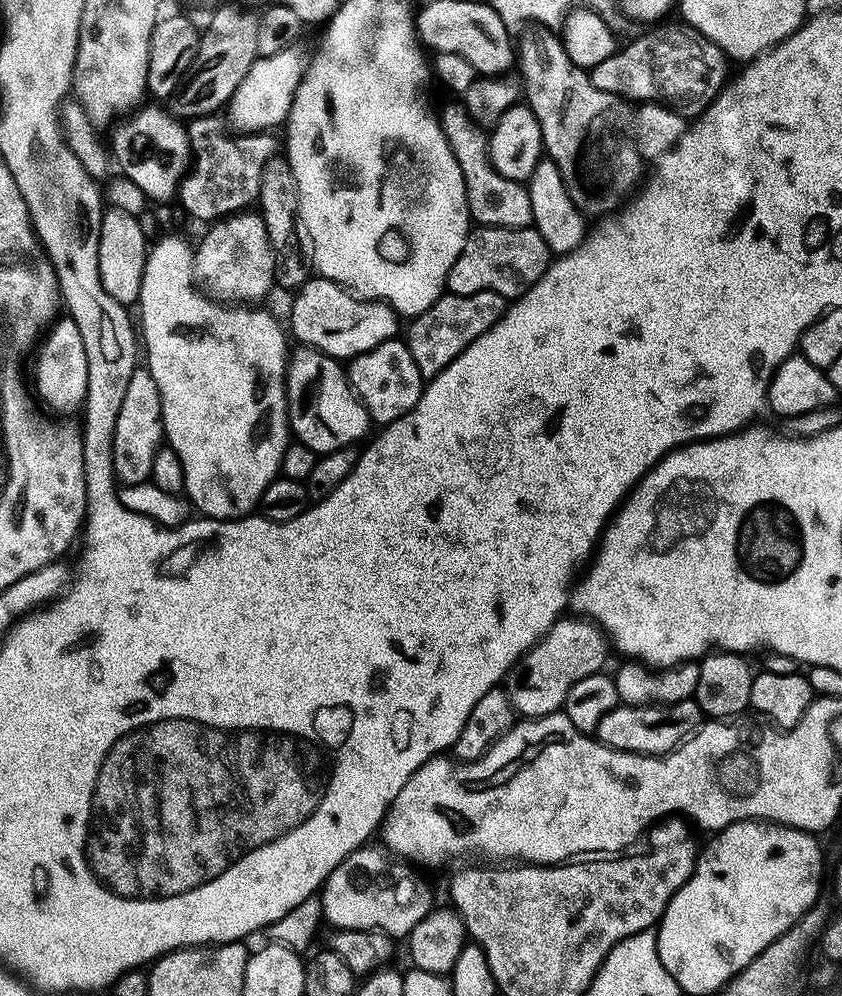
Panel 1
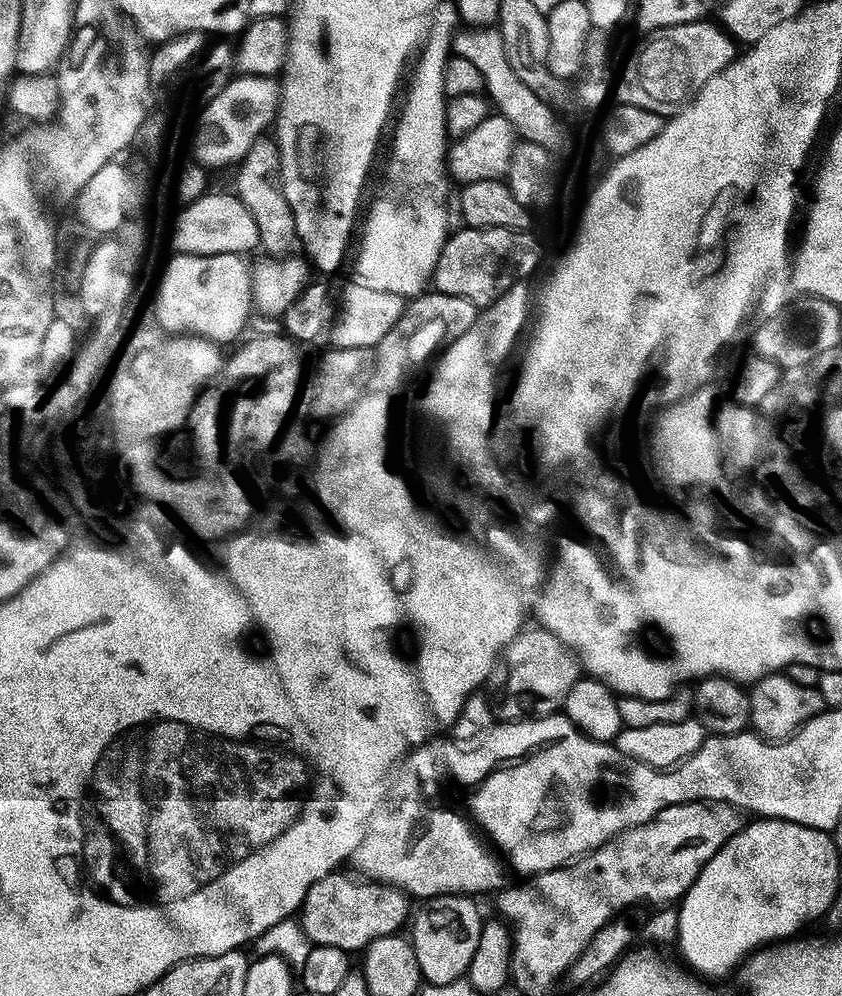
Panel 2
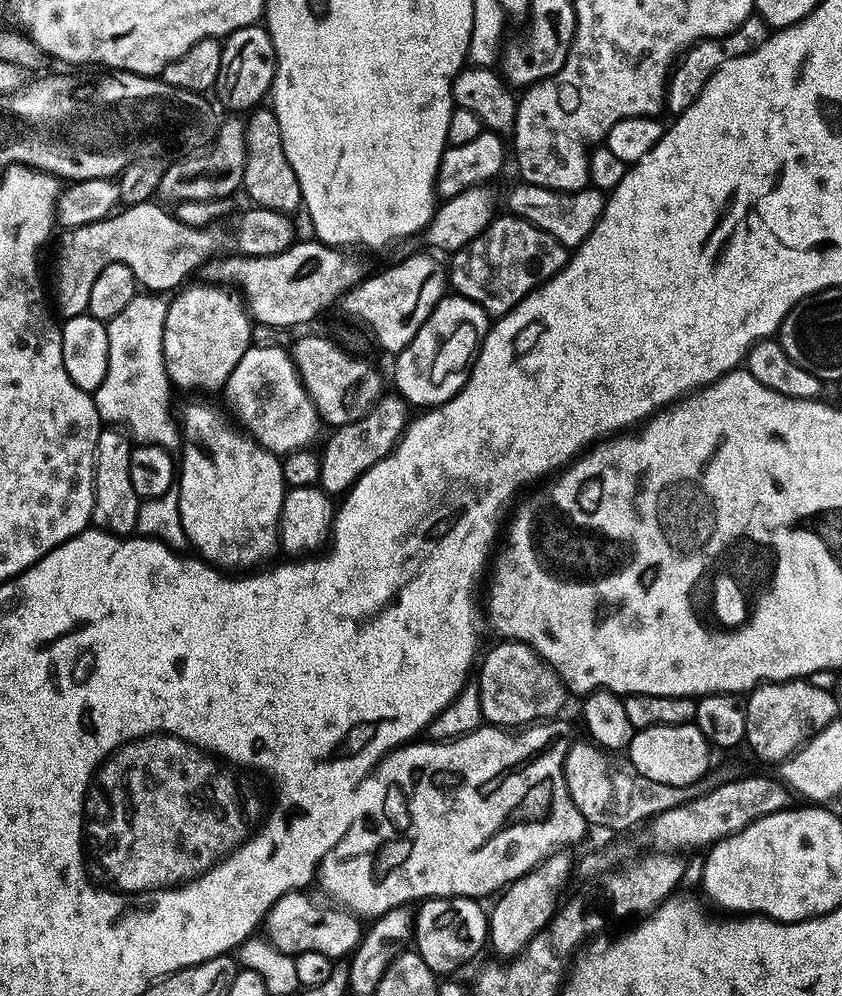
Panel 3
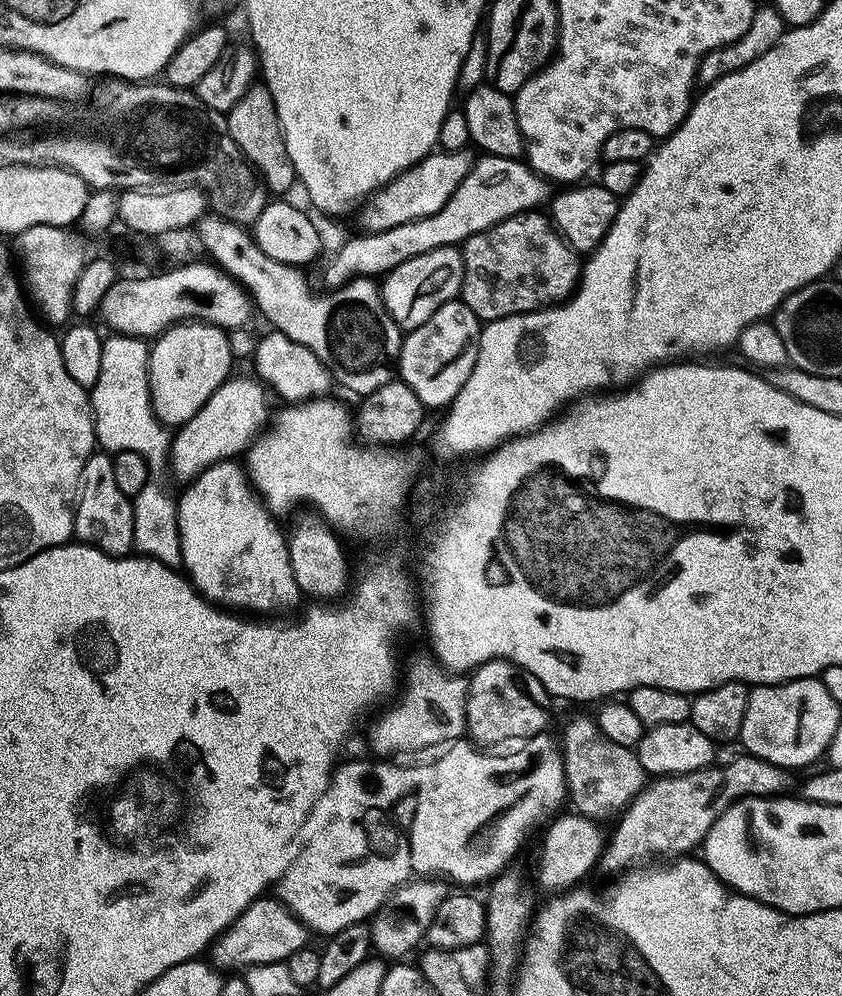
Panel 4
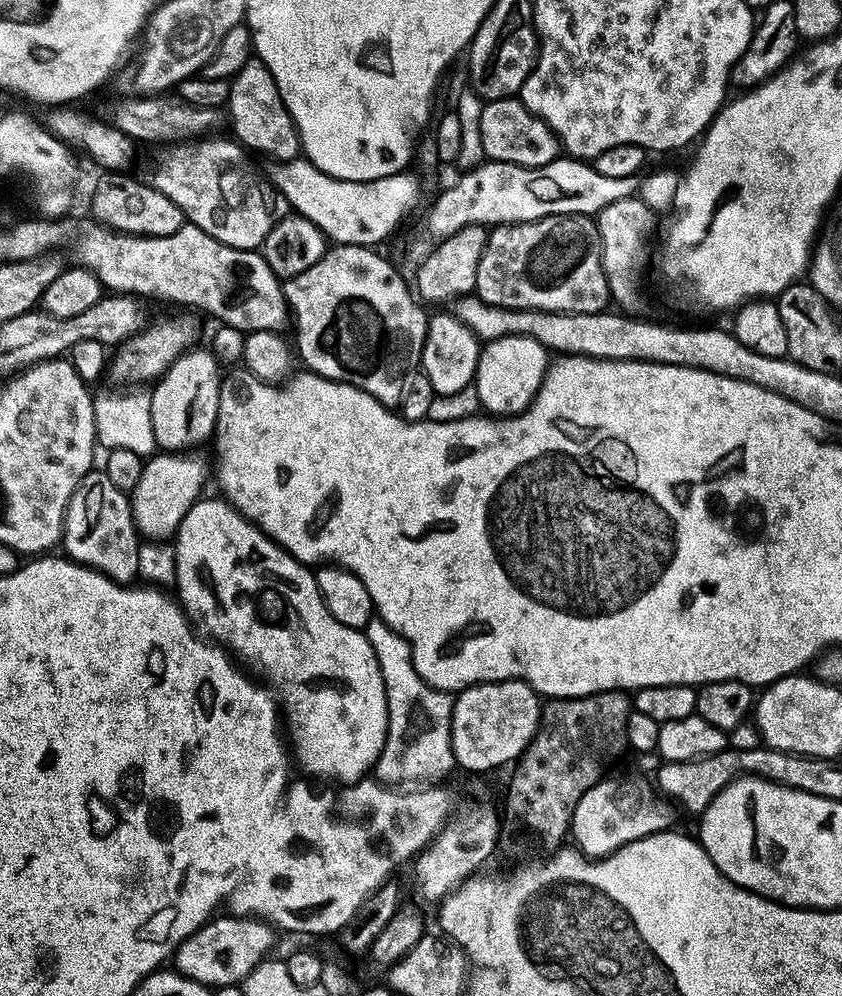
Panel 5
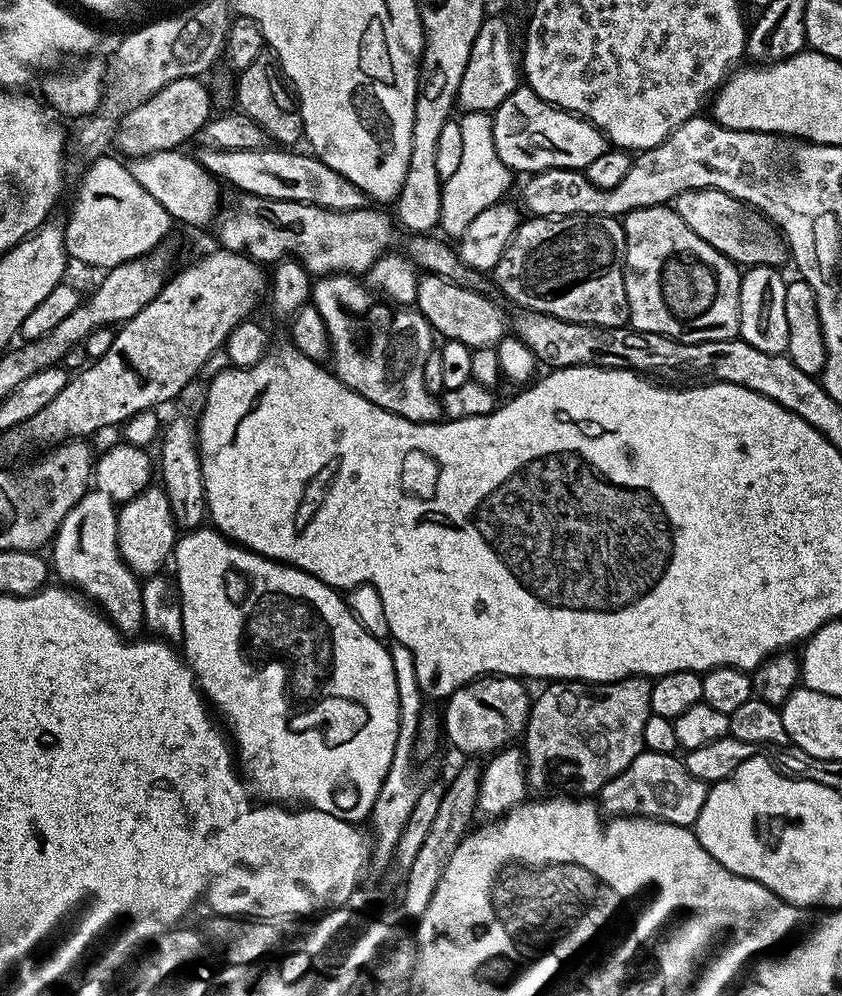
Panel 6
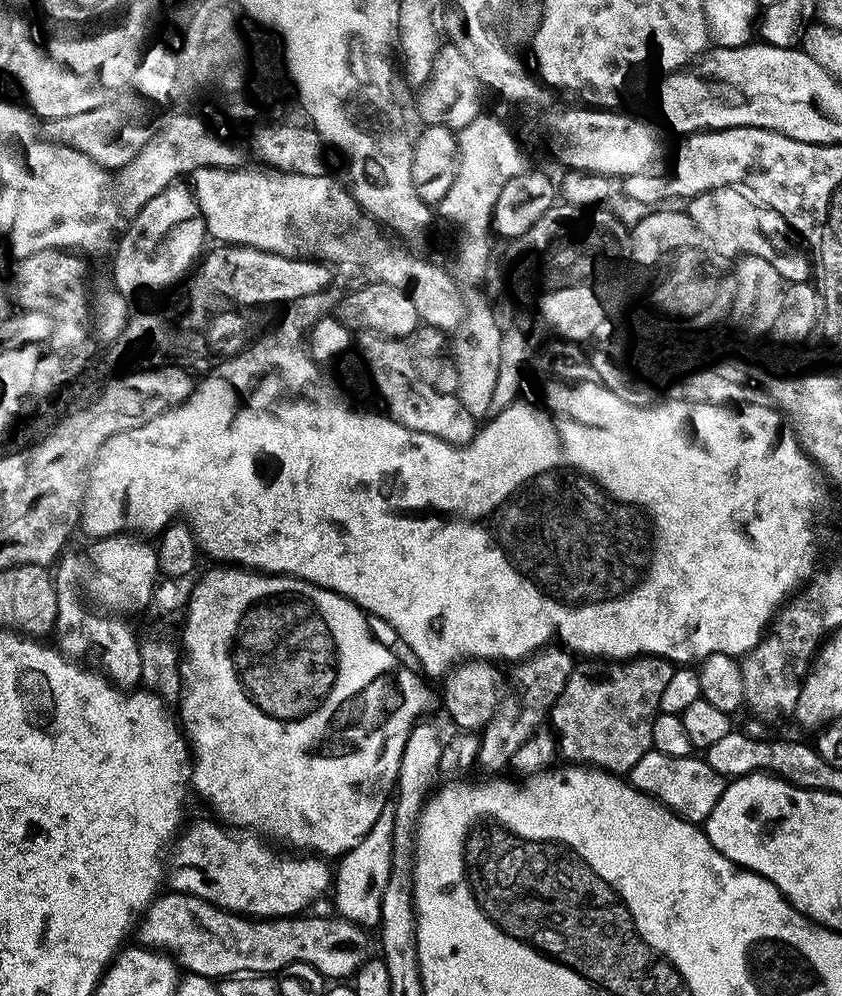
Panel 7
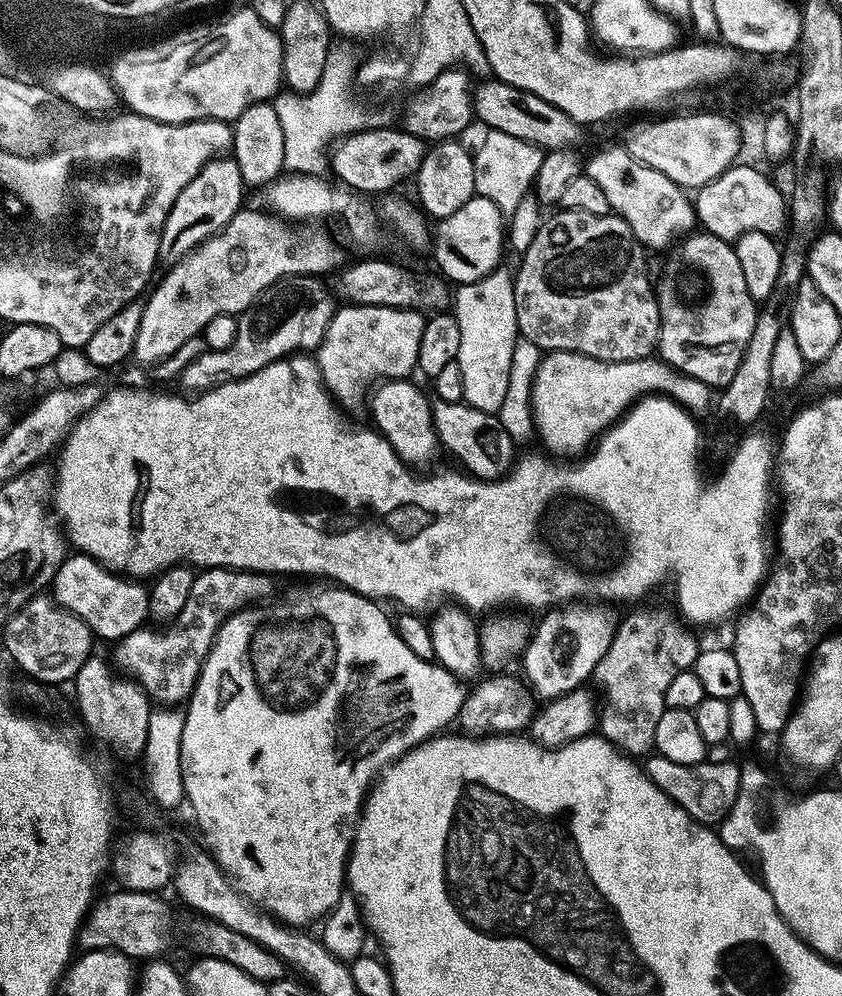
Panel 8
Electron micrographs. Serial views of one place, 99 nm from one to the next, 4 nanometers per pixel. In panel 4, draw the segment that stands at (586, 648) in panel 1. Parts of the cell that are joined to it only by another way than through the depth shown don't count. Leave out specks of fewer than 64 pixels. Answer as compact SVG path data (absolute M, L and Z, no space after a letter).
M488 660L471 673L466 702L467 735L477 745L504 744L507 740L523 742L541 735L548 724L548 711L554 704L546 686L525 668L509 660Z

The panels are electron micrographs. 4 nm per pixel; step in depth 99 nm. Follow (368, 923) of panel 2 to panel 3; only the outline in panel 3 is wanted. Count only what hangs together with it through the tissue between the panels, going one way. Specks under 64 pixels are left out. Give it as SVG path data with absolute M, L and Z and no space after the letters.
M300 890L288 892L274 901L272 909L262 921L262 932L268 935L267 943L293 958L306 950L318 950L318 954L333 958L344 958L355 952L362 939L361 921L339 906L319 904L318 901L303 896L304 894Z

